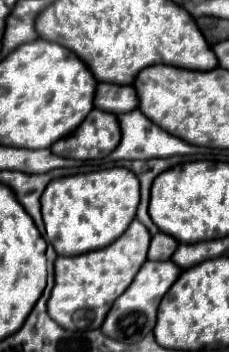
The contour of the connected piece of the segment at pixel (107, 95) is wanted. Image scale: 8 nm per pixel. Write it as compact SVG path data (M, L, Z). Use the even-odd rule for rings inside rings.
M98 84L96 96L94 96L94 108L120 114L130 112L136 108L136 92L132 92L132 86L118 86L118 84Z

